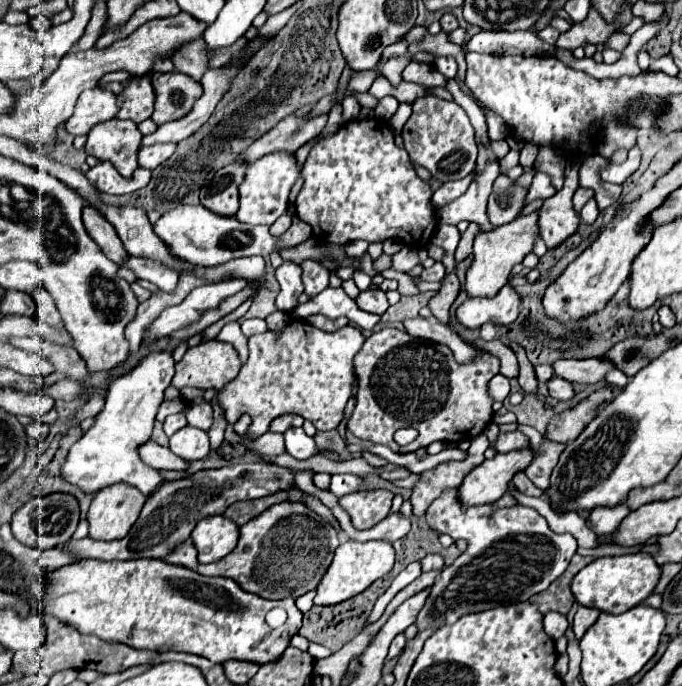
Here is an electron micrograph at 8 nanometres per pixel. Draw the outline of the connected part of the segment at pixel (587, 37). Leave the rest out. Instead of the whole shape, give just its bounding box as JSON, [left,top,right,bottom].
[557,1,633,49]

